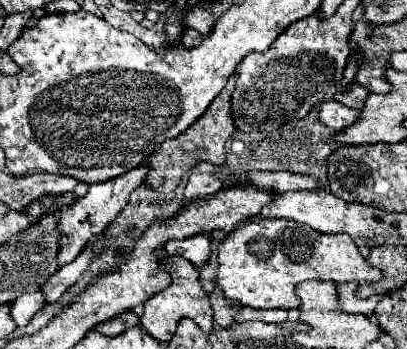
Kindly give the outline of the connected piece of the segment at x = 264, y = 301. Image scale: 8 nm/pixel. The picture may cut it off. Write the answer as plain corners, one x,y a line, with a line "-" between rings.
255,219
249,221
243,227
233,229
217,247
217,275
215,283
217,289
223,291
225,297
239,301
241,305
253,307
253,309
273,309
273,307
283,307
283,309
293,309
297,307
297,295
295,295
295,285
307,279
319,279
319,281
335,281
335,283
345,283
345,281
377,281
381,277
381,271
377,267
371,267
361,253
357,251
357,245
353,239
345,233
319,233
307,225
289,221
289,219

